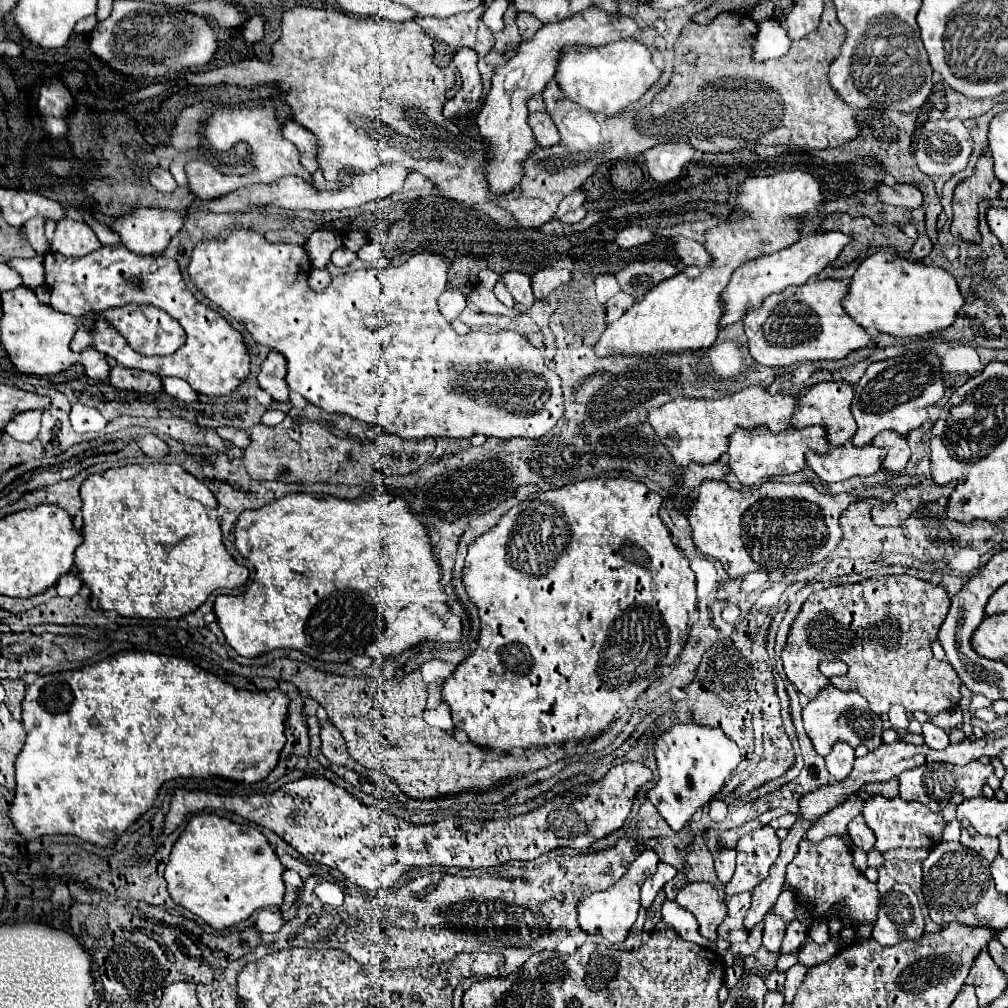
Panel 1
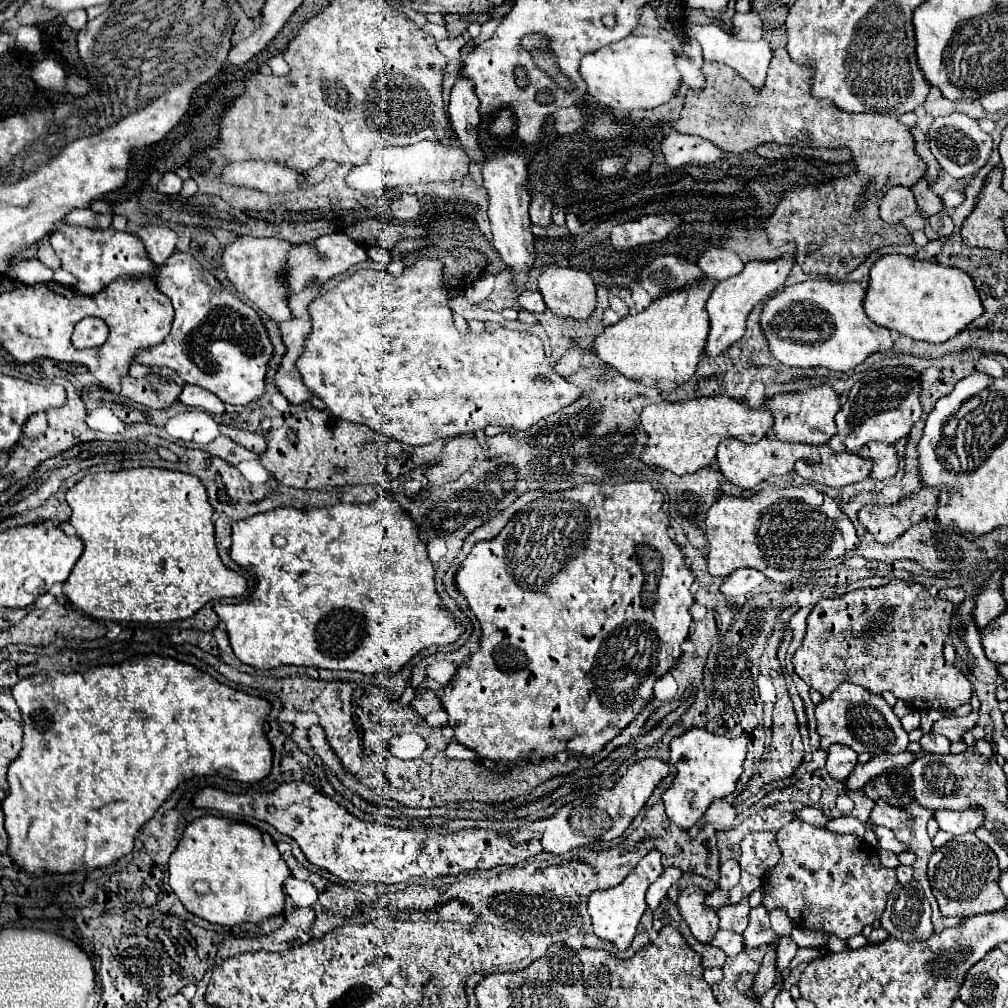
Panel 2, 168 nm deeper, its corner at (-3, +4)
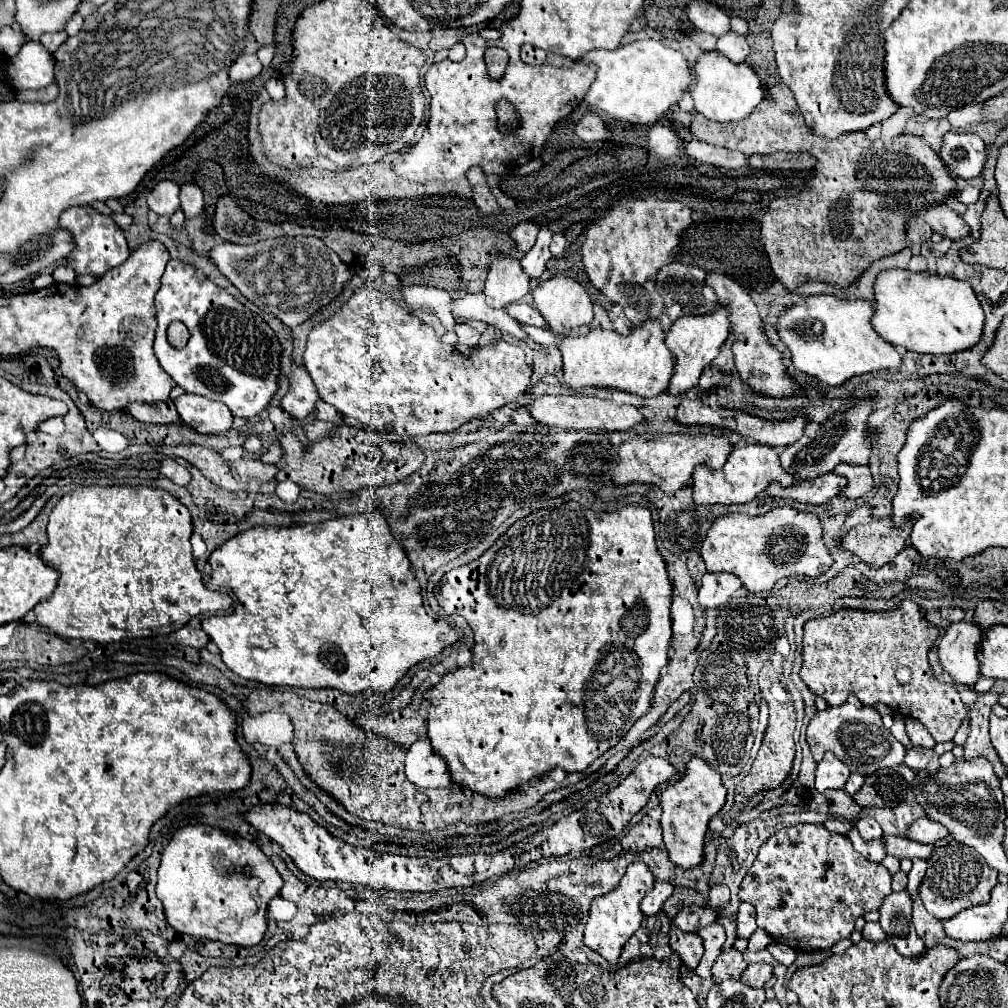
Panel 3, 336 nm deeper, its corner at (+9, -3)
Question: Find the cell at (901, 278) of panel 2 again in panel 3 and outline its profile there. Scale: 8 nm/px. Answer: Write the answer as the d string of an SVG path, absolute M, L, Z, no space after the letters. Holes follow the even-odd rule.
M886 269L874 283L874 315L870 319L876 333L892 345L916 353L956 353L978 343L984 327L984 311L966 281L940 277L934 273L912 273L908 269Z

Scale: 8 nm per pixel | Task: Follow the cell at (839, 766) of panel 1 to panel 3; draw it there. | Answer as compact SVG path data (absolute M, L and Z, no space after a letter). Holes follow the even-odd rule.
M824 753L824 759L816 767L816 789L842 789L848 775L850 769L842 761L838 761L834 753Z

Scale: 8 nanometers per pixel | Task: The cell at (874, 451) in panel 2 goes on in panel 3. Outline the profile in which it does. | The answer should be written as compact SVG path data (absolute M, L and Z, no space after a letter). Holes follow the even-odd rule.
M838 465L834 471L848 479L848 485L842 491L842 495L846 495L846 497L858 499L858 497L866 495L868 491L872 491L872 487L874 487L868 465Z

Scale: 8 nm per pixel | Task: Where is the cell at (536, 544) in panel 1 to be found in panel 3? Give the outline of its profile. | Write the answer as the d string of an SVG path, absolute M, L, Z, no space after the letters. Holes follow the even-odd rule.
M568 501L568 503L564 503L564 505L556 507L556 509L540 509L540 511L536 511L536 513L530 513L528 517L516 521L514 525L510 525L508 531L506 531L504 535L500 535L500 537L496 539L496 543L494 543L488 551L484 551L476 561L448 571L448 573L444 575L444 581L442 581L440 585L442 585L442 587L440 587L440 593L442 593L442 595L438 593L438 603L442 605L442 609L448 611L448 613L458 613L458 615L462 615L462 617L468 621L468 625L472 627L472 631L474 631L474 649L472 649L472 661L470 661L470 665L468 665L466 669L456 669L456 671L452 671L452 673L444 675L442 681L436 683L436 685L434 685L432 689L428 689L428 693L426 693L426 701L430 703L428 725L426 725L426 727L428 727L428 739L430 739L432 747L434 747L434 751L446 759L448 769L450 769L450 773L452 773L452 781L458 783L460 787L468 787L468 789L472 789L474 793L480 793L480 795L486 795L486 797L504 797L508 791L512 791L512 789L516 789L516 787L532 781L534 777L540 777L540 775L548 773L548 771L554 769L554 767L562 767L562 769L568 771L568 773L584 771L596 757L600 757L604 751L608 751L610 747L614 747L614 745L630 731L630 727L636 723L638 717L642 717L642 715L648 713L648 709L650 709L650 705L652 705L652 687L656 685L656 681L658 681L658 677L660 677L660 669L668 663L668 647L670 647L670 639L672 639L672 617L670 617L670 605L672 605L672 589L670 589L670 587L672 587L672 583L670 583L670 577L668 577L668 571L666 571L666 563L664 563L662 555L658 553L658 547L656 547L656 541L654 541L654 527L652 527L650 509L646 509L646 507L638 505L638 503L632 503L632 505L626 505L626 507L618 509L618 511L610 511L610 513L602 513L602 511L600 511L600 513L596 513L596 511L592 511L592 509L582 507L582 505L576 503L576 501Z

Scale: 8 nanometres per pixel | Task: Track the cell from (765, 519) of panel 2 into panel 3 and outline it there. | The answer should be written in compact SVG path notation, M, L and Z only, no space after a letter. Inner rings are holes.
M790 505L774 507L772 511L756 517L746 513L728 513L718 517L708 529L700 555L706 563L706 571L734 573L752 593L770 591L782 577L790 575L818 577L834 565L834 557L824 543L824 529L818 515L802 513Z

